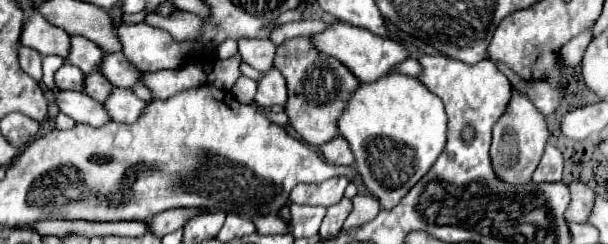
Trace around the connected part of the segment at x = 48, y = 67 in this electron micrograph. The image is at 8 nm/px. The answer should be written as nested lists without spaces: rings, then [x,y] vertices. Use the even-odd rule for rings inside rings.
[[[43,58],[43,84],[51,90],[51,92],[59,92],[59,88],[55,86],[55,70],[59,70],[63,66],[61,58]]]

